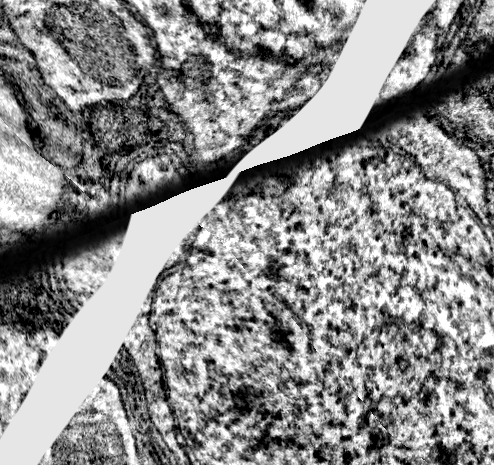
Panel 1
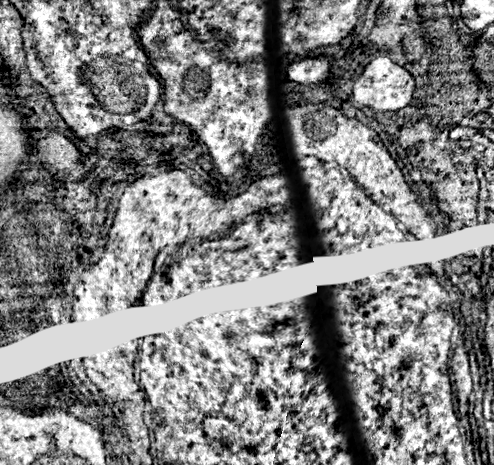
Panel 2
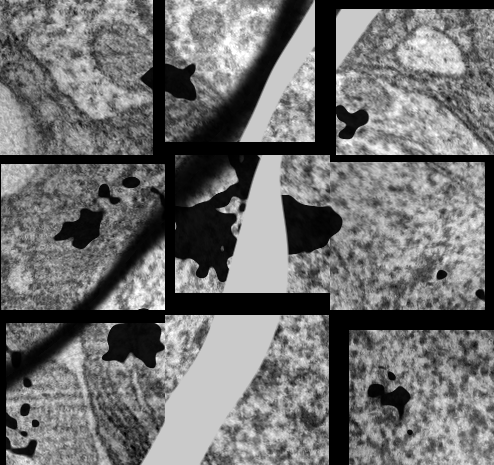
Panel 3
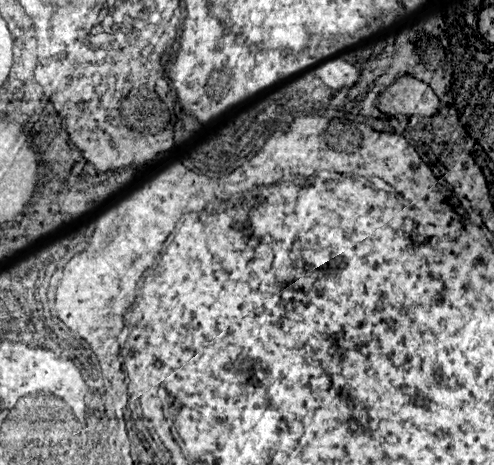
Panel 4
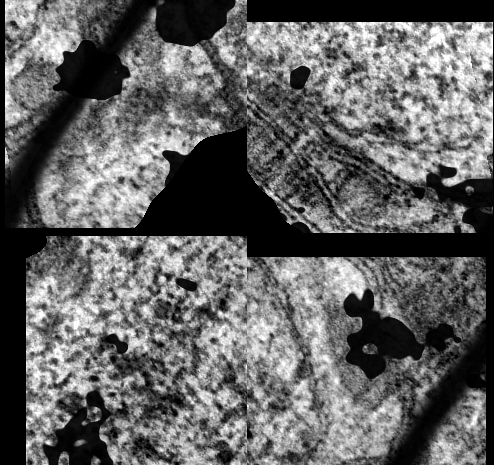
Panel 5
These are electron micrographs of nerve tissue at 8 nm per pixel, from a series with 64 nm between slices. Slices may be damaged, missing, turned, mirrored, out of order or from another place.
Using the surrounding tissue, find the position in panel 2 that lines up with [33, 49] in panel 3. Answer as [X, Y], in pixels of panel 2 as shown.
[40, 80]

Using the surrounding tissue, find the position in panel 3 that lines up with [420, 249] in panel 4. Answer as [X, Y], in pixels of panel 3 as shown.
[414, 232]

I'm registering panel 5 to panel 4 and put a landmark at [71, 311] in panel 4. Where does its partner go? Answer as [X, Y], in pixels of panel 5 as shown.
[333, 267]

